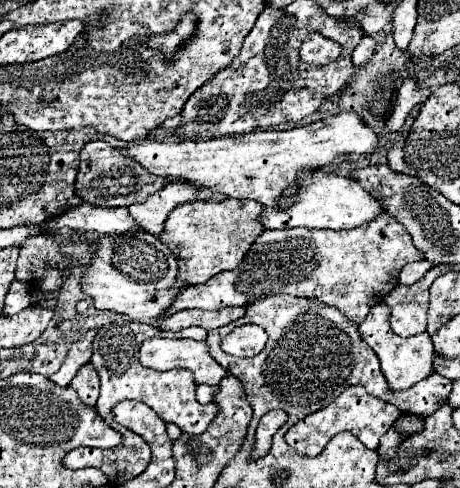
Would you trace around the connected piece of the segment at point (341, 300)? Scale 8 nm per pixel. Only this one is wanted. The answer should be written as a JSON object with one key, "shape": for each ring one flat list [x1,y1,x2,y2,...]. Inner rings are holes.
{"shape":[[380,214,378,220,372,220,354,230,310,230,310,228,290,228,290,230,266,230,238,264,238,268,220,272,212,276,206,284,188,286,182,294,178,294,176,302,166,310,164,316,170,316,188,308,202,310,220,310,226,306,246,306,254,300,262,300,274,294,292,294,310,300,318,300,322,304,338,308,348,320,354,324,362,324,366,314,376,302,382,302,384,296,398,284,398,274,404,264,422,260,422,252,418,252,406,234,406,230,390,216]]}

